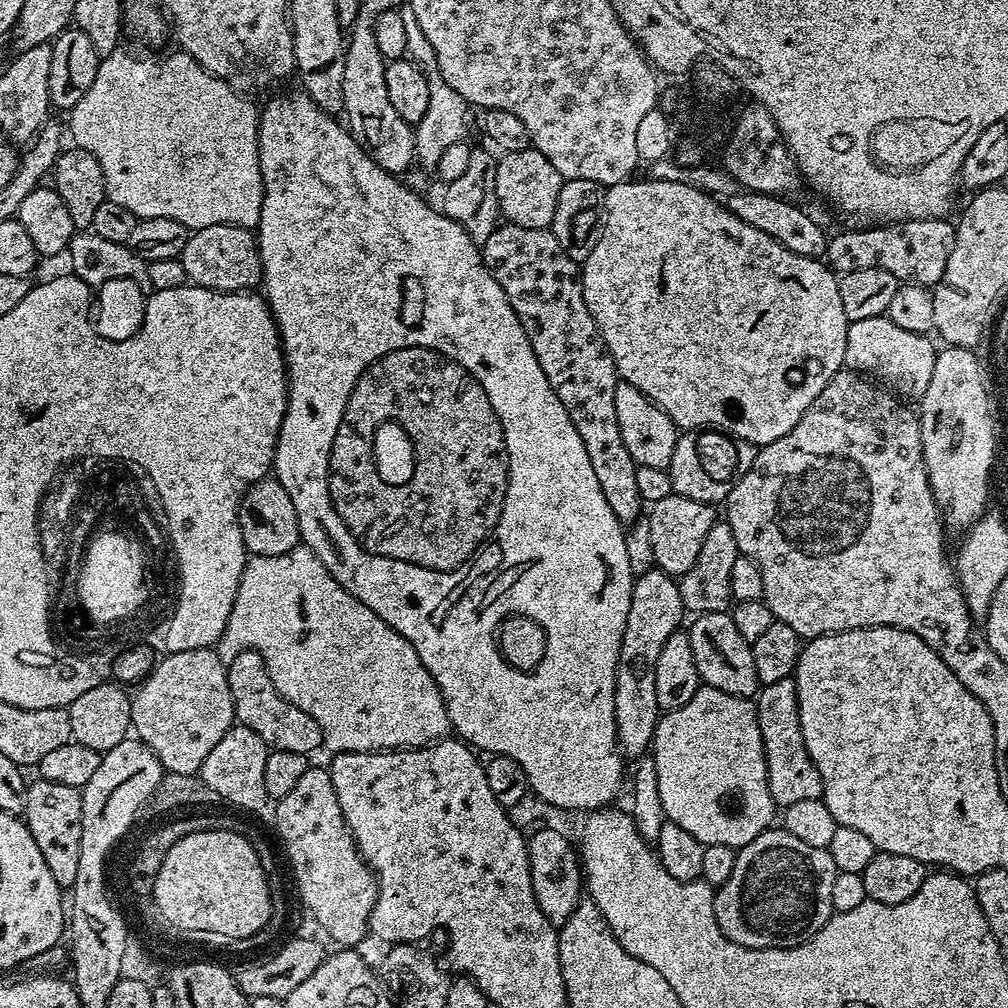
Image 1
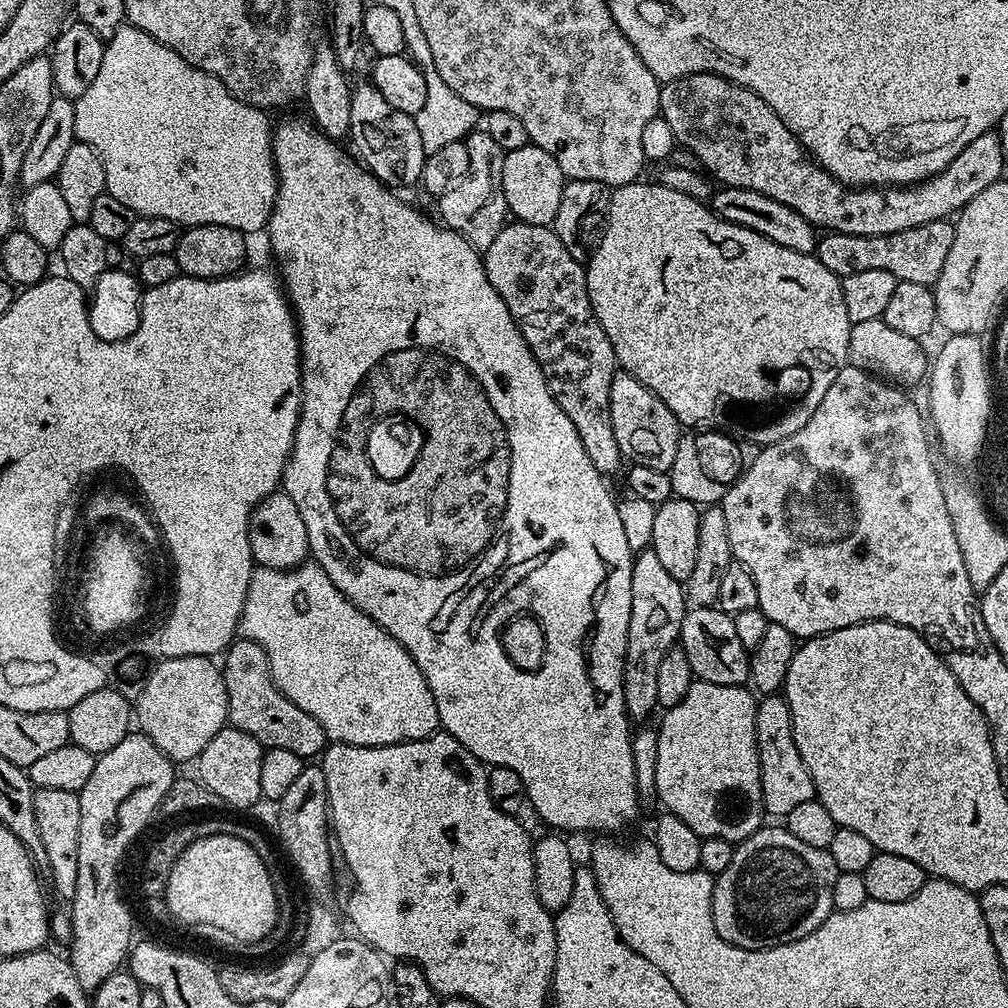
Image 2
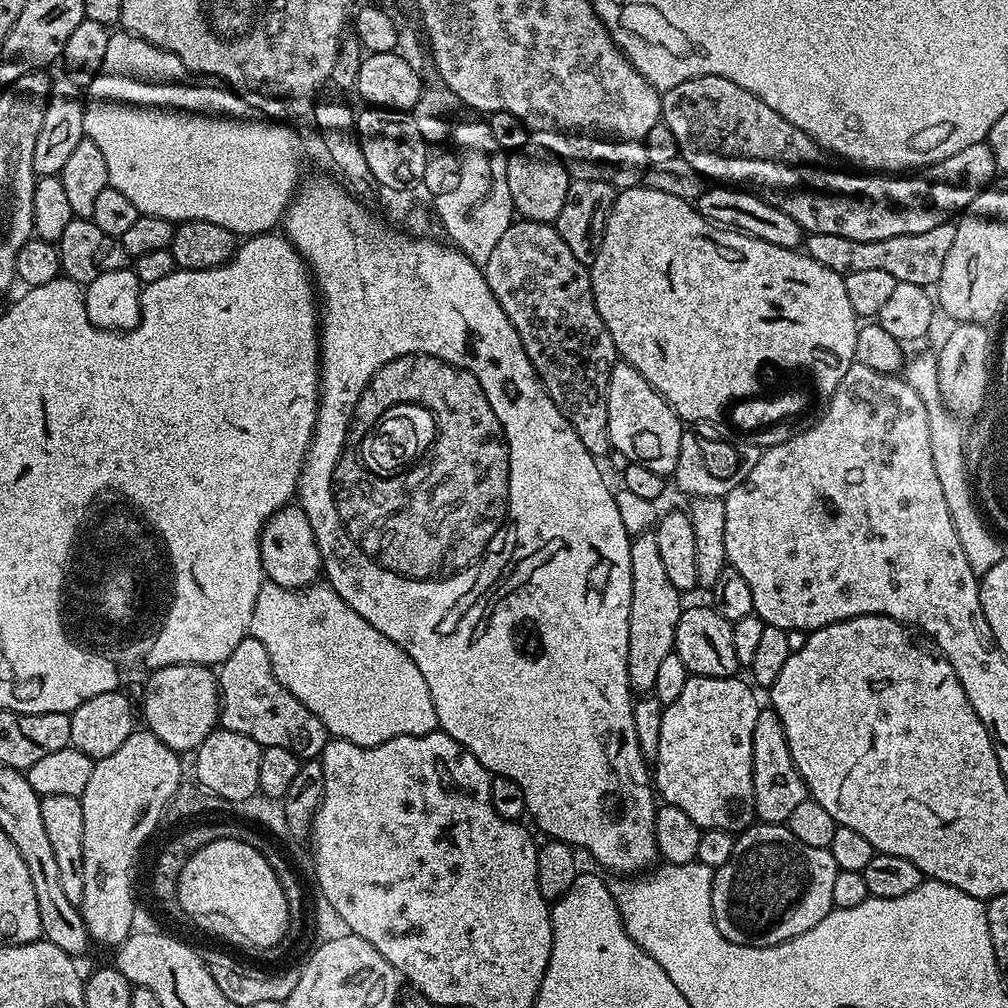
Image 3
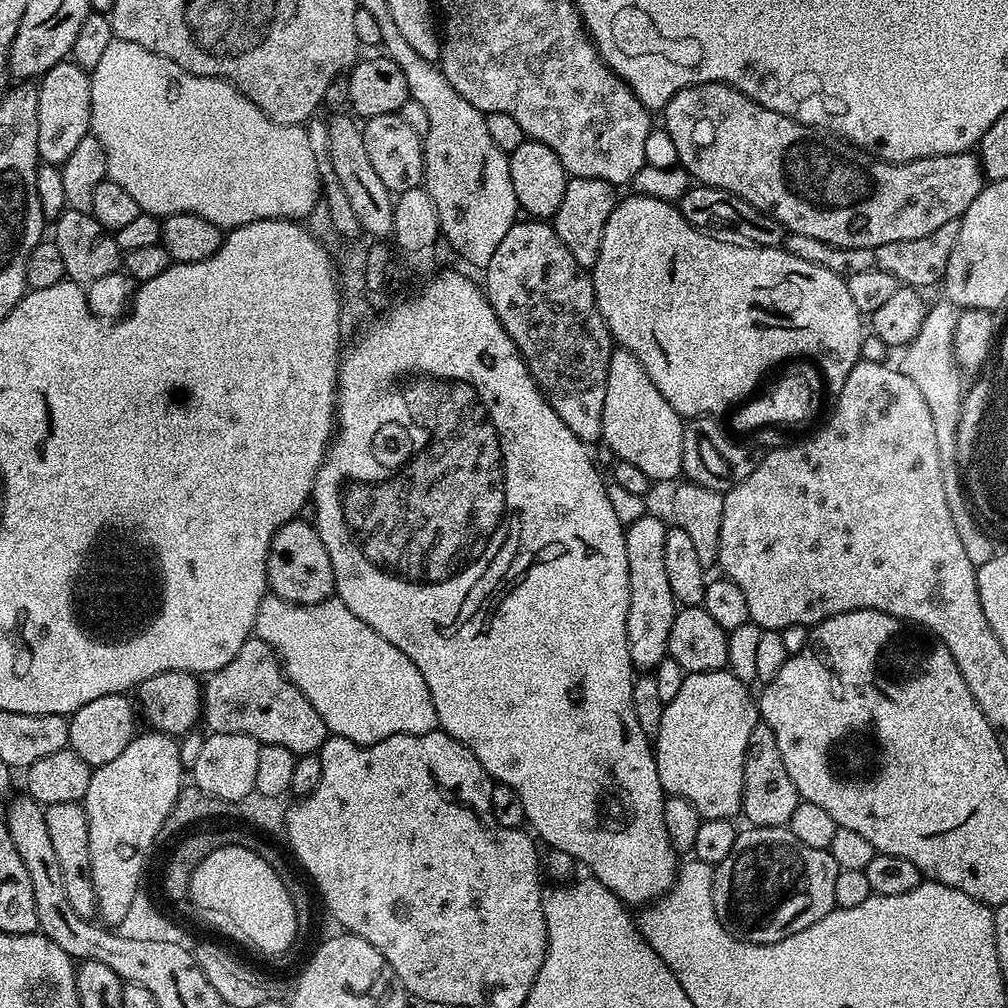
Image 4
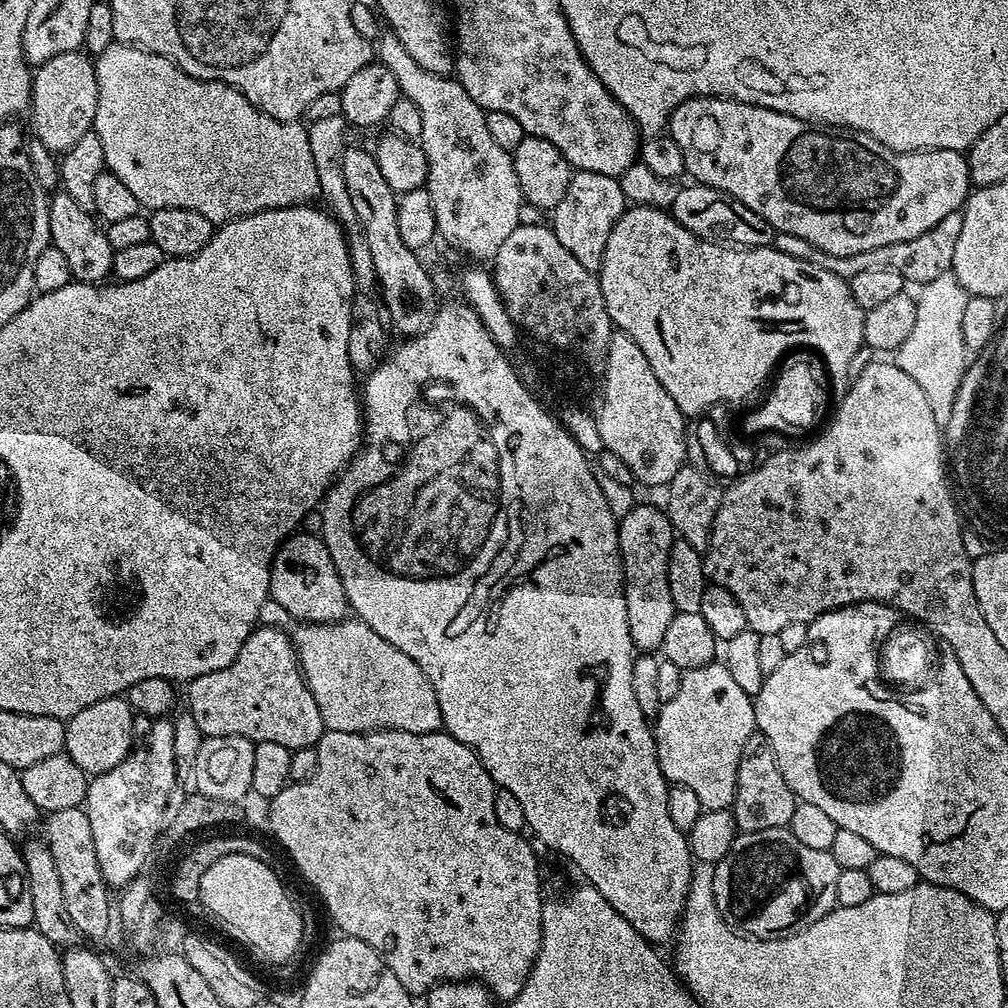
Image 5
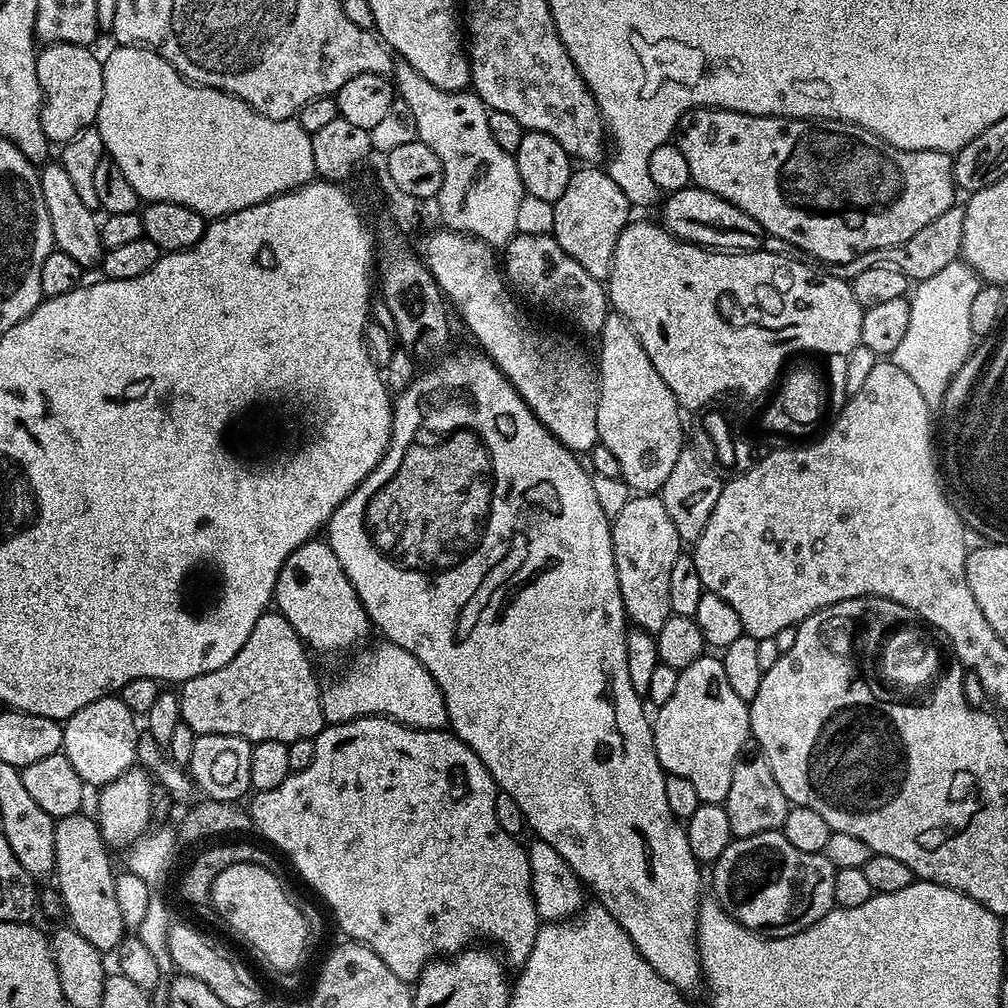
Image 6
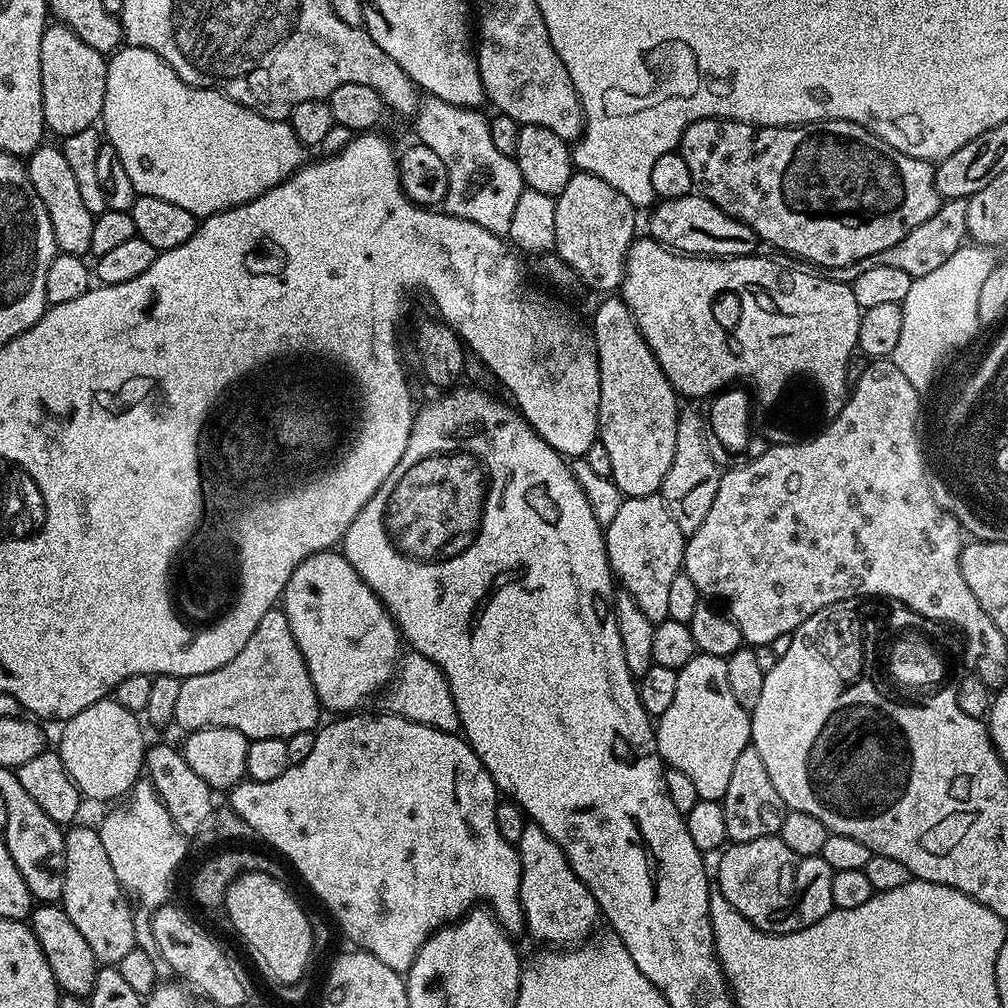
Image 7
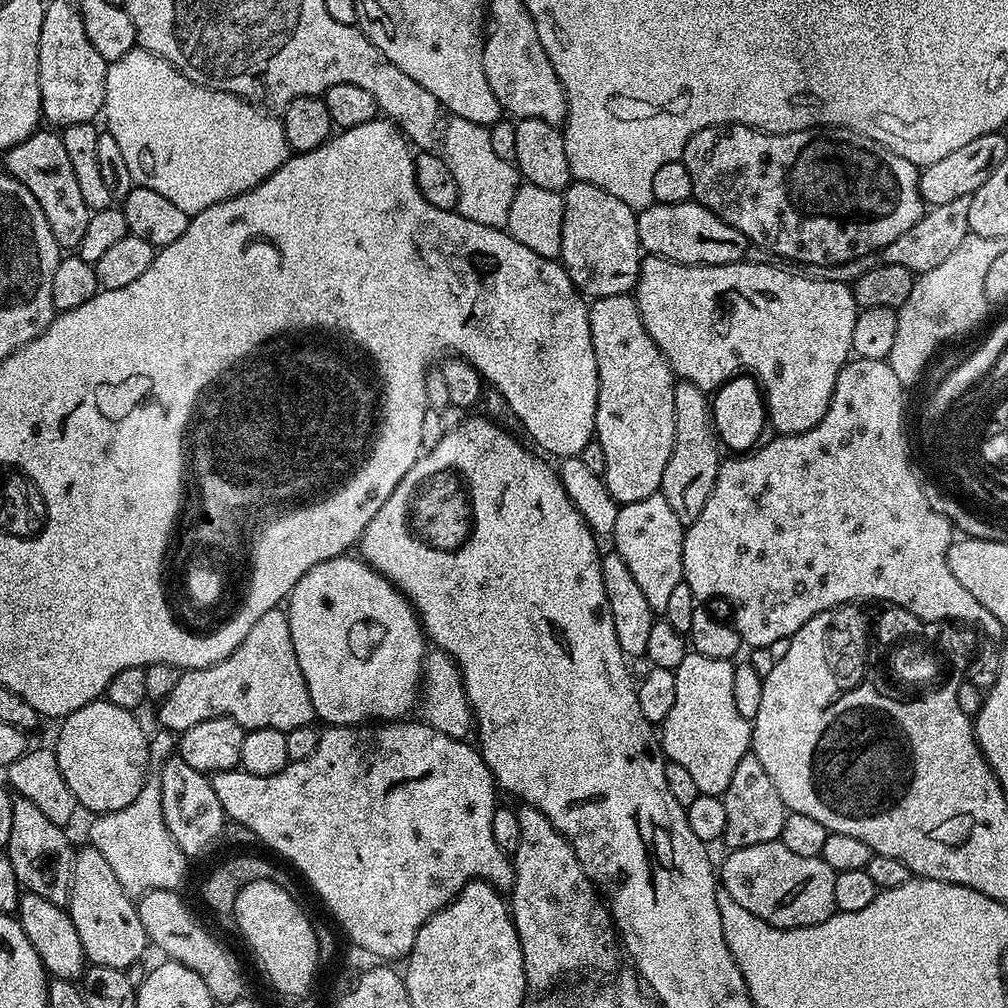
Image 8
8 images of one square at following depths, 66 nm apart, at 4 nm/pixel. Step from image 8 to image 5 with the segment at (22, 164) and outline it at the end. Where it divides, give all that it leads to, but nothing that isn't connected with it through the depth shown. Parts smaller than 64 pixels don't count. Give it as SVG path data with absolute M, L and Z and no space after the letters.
M62 190L49 199L48 213L51 247L57 248L66 257L73 281L94 285L107 281L112 271L114 250L108 241L105 225L93 213L82 210L82 206L78 206L78 202L74 202L74 198Z

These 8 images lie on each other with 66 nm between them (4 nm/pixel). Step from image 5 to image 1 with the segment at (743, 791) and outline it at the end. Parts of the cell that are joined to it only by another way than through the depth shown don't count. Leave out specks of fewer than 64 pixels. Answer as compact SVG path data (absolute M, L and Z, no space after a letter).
M789 678L782 682L770 682L759 689L755 697L756 717L762 734L762 746L766 758L766 778L770 786L770 798L776 803L777 809L783 810L794 806L794 802L807 802L809 798L821 799L824 795L822 790L822 778L818 774L818 766L810 758L810 754L804 745L802 738L802 726L798 718L798 690L795 679Z

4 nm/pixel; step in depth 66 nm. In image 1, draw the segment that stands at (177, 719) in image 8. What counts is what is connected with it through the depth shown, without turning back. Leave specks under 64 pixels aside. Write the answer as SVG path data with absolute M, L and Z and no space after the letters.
M243 652L235 656L226 667L236 720L254 730L254 734L258 734L258 738L262 738L269 749L294 750L294 754L308 756L316 747L319 749L323 745L324 735L318 722L314 722L306 710L298 710L294 702L278 694L274 682L270 682L262 654Z

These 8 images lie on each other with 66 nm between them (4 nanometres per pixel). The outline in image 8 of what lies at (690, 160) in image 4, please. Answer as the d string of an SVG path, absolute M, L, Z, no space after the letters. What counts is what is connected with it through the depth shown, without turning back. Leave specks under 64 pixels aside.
M719 124L695 132L690 142L686 142L682 159L686 170L690 170L690 182L694 182L692 199L696 203L718 214L718 218L734 226L734 230L742 230L749 245L765 248L767 252L772 253L773 257L780 259L781 256L784 260L797 260L800 264L808 264L807 266L841 264L850 262L854 258L868 256L872 252L880 253L883 248L890 246L890 242L894 242L894 238L906 234L906 230L910 230L910 226L914 226L914 222L918 222L918 218L922 218L926 211L926 205L920 193L920 168L906 162L906 158L894 154L886 146L874 142L874 138L849 128L807 128L801 132L774 134L745 124Z

